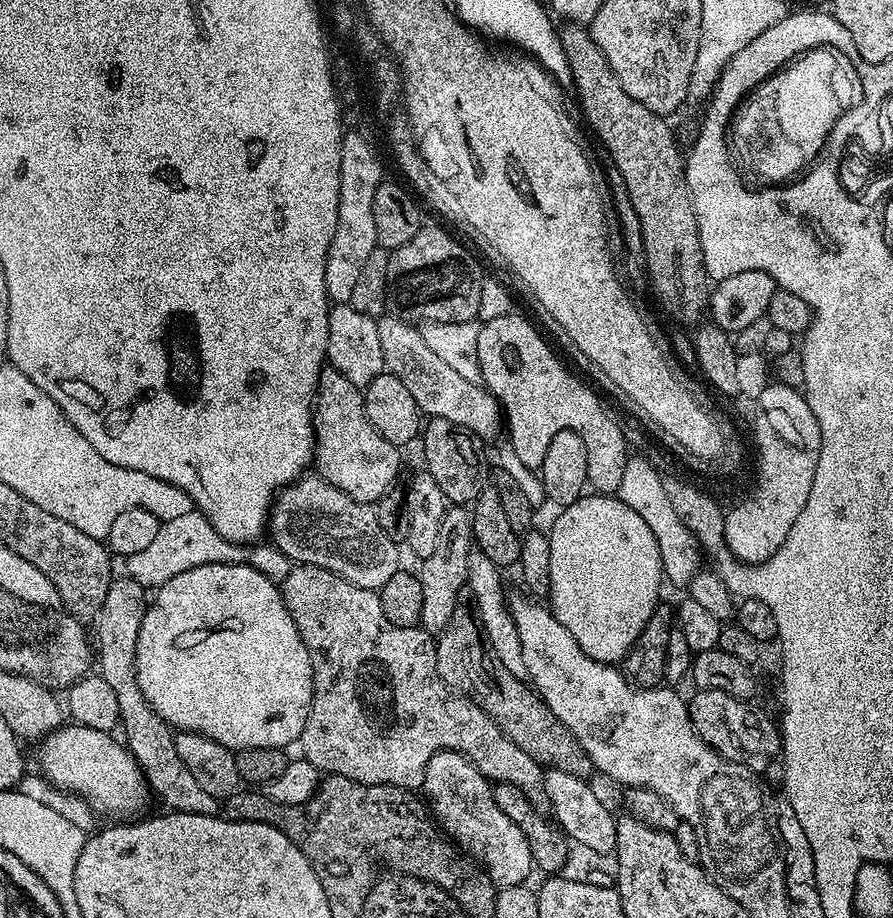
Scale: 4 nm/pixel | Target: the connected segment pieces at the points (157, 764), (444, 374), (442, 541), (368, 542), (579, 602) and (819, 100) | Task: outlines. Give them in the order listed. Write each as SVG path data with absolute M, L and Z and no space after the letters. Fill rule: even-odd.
M127 574L121 575L121 580L120 577L113 579L111 586L106 590L106 602L102 602L100 615L94 621L94 648L98 653L98 674L106 678L107 684L113 688L118 698L119 727L124 728L123 743L128 753L138 762L151 795L156 795L164 803L163 807L173 812L215 816L221 811L221 801L206 794L206 790L202 790L202 785L194 779L194 774L190 774L186 762L182 762L182 757L176 749L173 729L152 709L150 702L146 702L146 694L142 694L142 686L138 686L138 630L142 630L142 618L148 606L146 589L141 584L131 580Z
M385 314L376 321L378 326L378 338L382 341L382 358L384 359L385 369L393 372L406 385L406 390L410 390L410 395L414 402L418 402L421 413L428 418L446 418L446 422L454 422L466 430L470 430L475 436L489 438L496 431L502 428L502 409L492 393L487 388L474 382L468 382L453 369L446 366L441 358L438 358L420 333L420 328L415 324L405 322L402 318Z
M452 506L438 526L438 542L434 542L434 554L419 565L418 575L422 582L422 618L419 627L425 632L438 634L450 622L460 599L460 592L468 582L470 554L474 551L472 539L472 514L467 507Z
M305 474L295 484L280 489L272 505L266 528L270 533L271 543L296 564L313 564L319 568L325 568L346 578L351 584L357 584L363 588L380 589L402 568L400 552L396 549L399 548L397 541L390 539L386 530L382 530L376 517L375 507L342 494L342 490L330 486L315 474Z
M585 494L562 508L547 538L550 542L550 590L546 600L552 609L552 617L574 634L590 658L603 664L619 665L662 600L660 584L664 571L654 533L619 496Z
M840 46L806 50L789 60L784 67L777 68L775 74L761 81L759 87L753 88L746 98L739 101L730 121L730 140L735 155L741 161L748 160L757 177L781 182L803 173L817 159L815 156L826 148L834 124L843 121L851 108L859 106L864 98L864 80L856 69L857 61L851 55L848 57L844 50Z

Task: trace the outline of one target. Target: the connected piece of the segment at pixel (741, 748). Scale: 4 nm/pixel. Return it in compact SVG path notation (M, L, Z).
M696 690L688 700L688 713L694 730L721 756L736 764L745 763L753 772L764 774L768 763L782 752L782 733L777 721L751 708L751 703L722 694L720 690Z

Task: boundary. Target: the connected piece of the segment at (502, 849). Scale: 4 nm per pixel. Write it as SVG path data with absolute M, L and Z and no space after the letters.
M439 752L430 758L430 762L426 762L422 796L443 835L455 841L483 868L497 889L524 884L527 876L534 872L526 834L522 834L522 830L518 830L518 826L514 826L514 822L510 822L502 810L498 810L492 784L480 773L478 766L474 766L474 762L470 762L462 753Z

